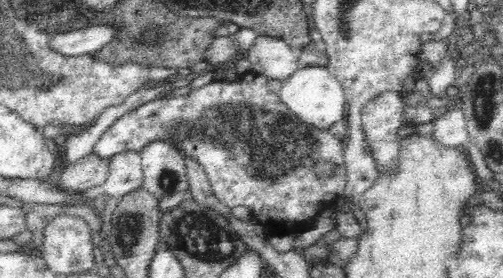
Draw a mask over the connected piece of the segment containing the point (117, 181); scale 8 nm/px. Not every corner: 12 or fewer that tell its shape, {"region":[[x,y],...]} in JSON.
{"region":[[141,153],[111,158],[109,175],[90,196],[121,199],[143,184]]}

